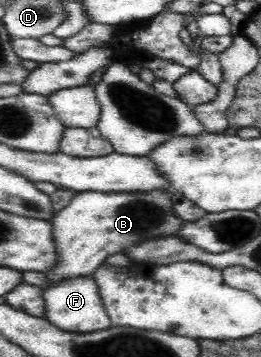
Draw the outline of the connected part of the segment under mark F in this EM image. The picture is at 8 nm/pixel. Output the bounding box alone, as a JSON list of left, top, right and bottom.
[43,276,112,333]

